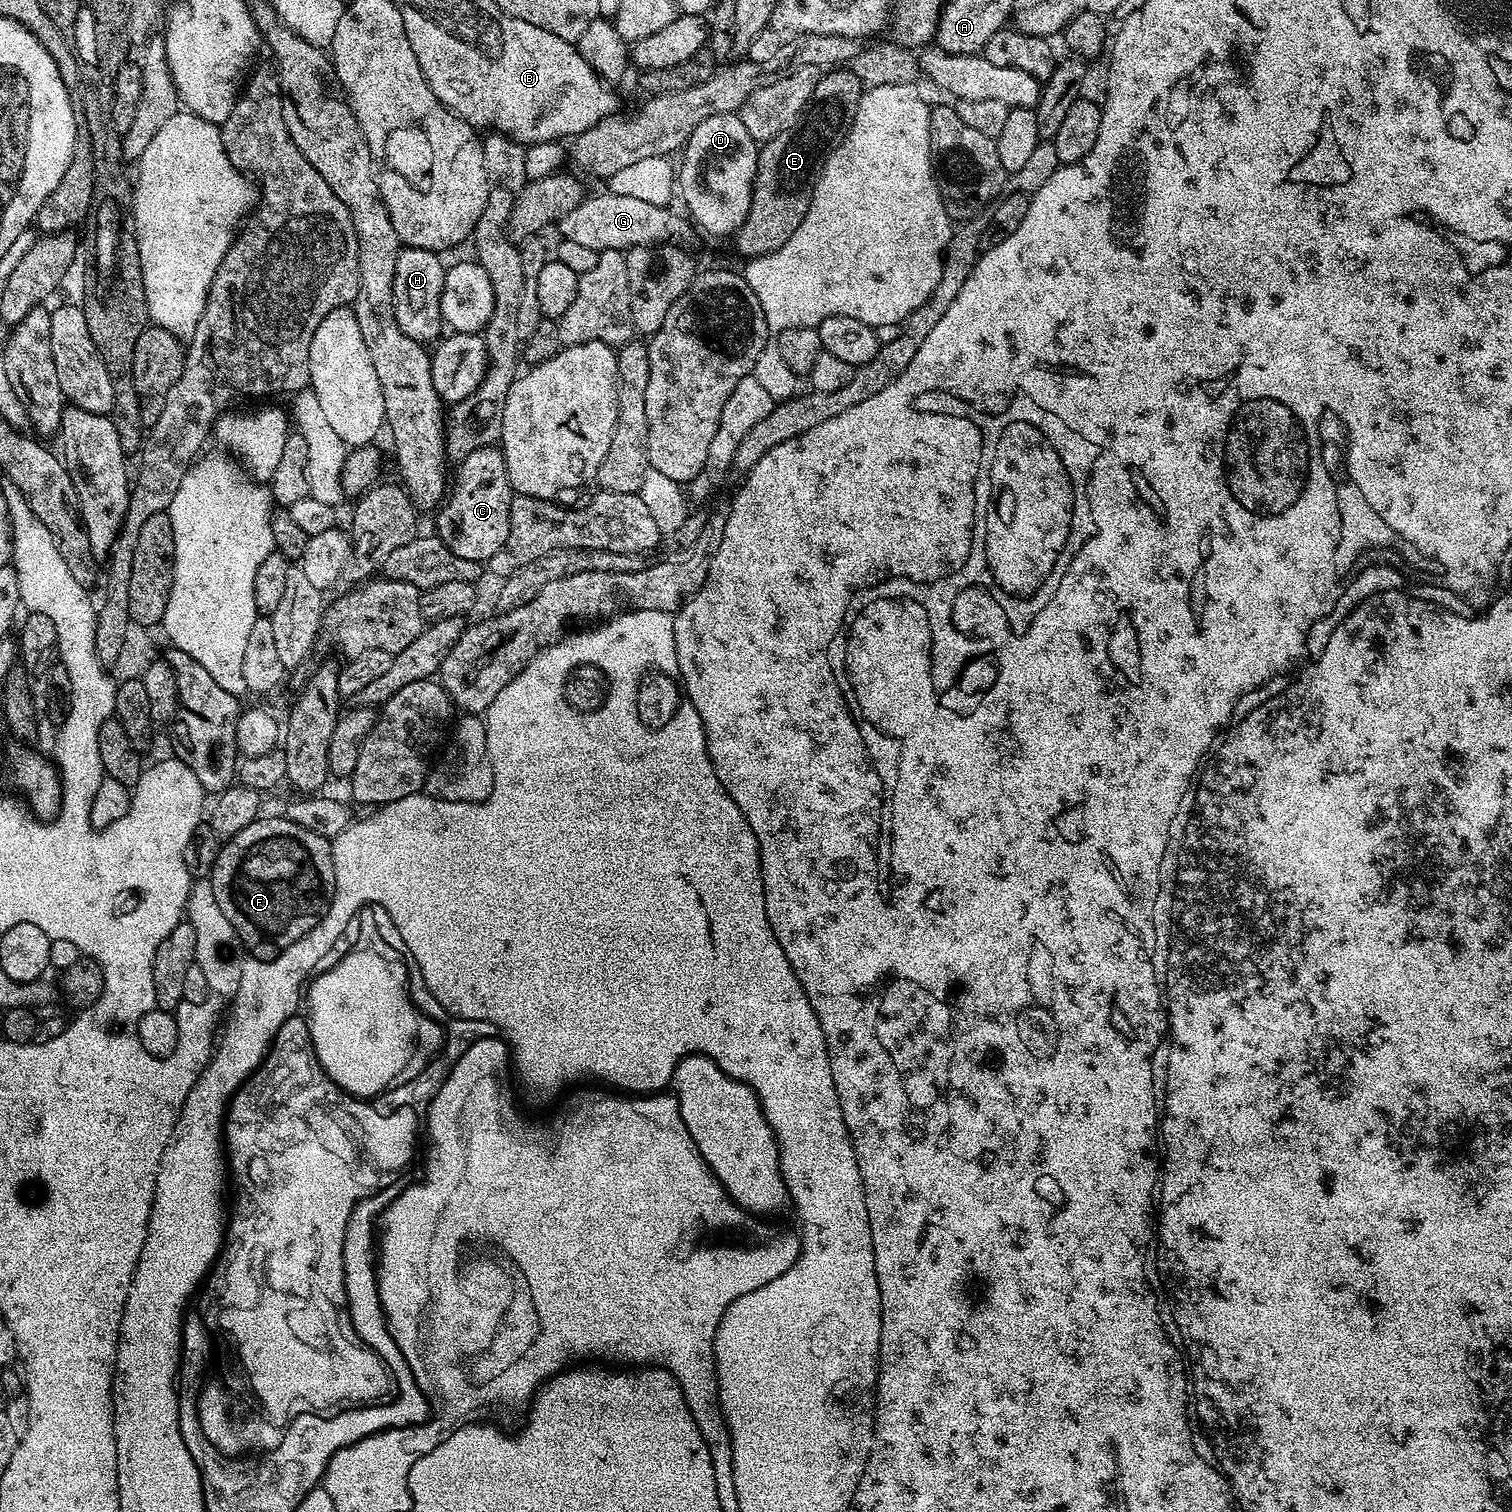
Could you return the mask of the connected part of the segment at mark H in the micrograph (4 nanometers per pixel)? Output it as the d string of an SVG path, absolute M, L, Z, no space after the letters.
M401 247L398 254L398 262L394 266L394 286L392 287L392 313L398 322L398 326L410 338L421 342L436 342L441 339L442 321L440 318L440 295L442 294L442 286L444 285L444 274L446 264L440 261L441 257L430 250L422 250L421 248Z

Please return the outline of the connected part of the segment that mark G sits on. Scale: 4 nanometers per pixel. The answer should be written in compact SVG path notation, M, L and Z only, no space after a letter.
M607 190L601 196L589 195L570 214L558 222L560 236L573 240L582 246L597 250L618 248L627 250L640 244L667 244L669 242L688 242L692 236L693 225L683 216L679 216L668 206L650 206L650 202L641 202L638 198L622 198Z

